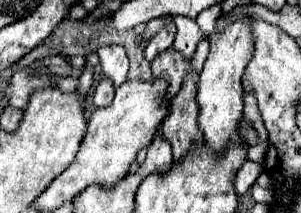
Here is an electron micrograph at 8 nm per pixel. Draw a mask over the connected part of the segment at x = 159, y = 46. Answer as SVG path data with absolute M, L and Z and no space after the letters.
M174 23L162 27L162 29L148 41L148 45L146 45L146 49L144 49L146 59L152 61L158 53L162 53L162 51L166 51L168 47L172 47L174 35L176 35L176 25L174 25Z

